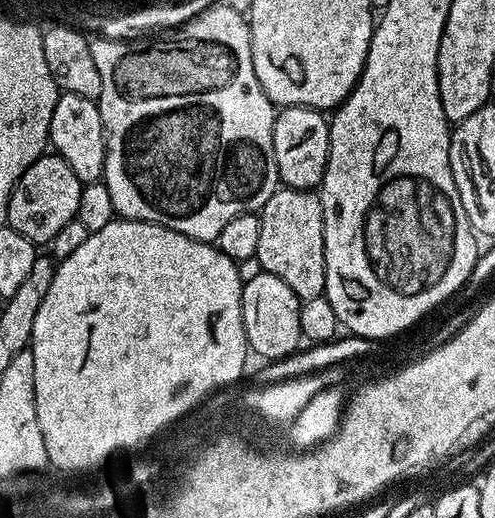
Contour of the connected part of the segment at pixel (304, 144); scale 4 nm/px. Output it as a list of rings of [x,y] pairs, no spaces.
[[[284,107],[276,114],[273,125],[273,157],[277,161],[277,173],[282,186],[292,187],[298,191],[310,191],[322,184],[323,174],[327,168],[330,132],[328,116],[322,111],[316,111],[314,107]]]

